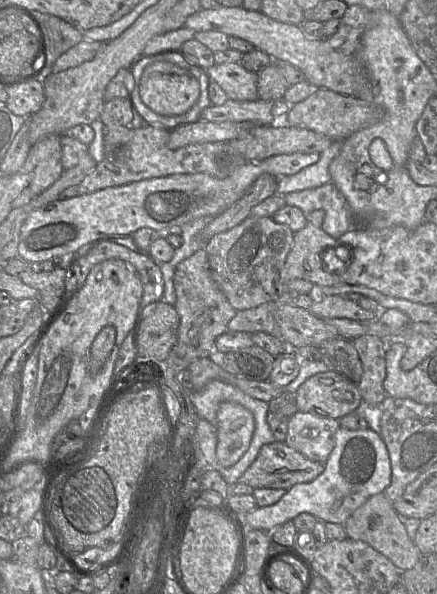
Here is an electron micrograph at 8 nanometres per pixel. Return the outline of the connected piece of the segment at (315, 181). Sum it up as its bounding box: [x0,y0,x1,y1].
[276,140,345,196]

